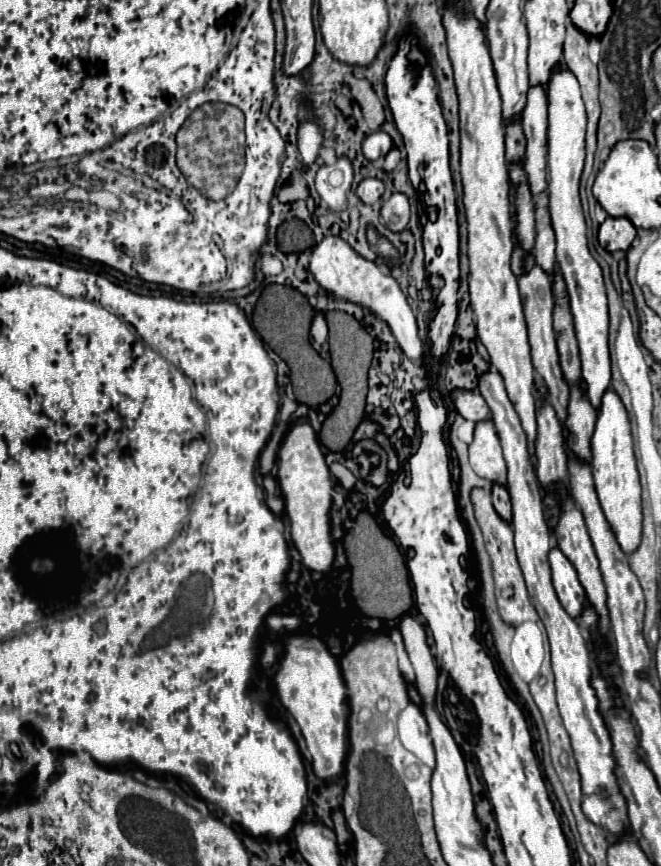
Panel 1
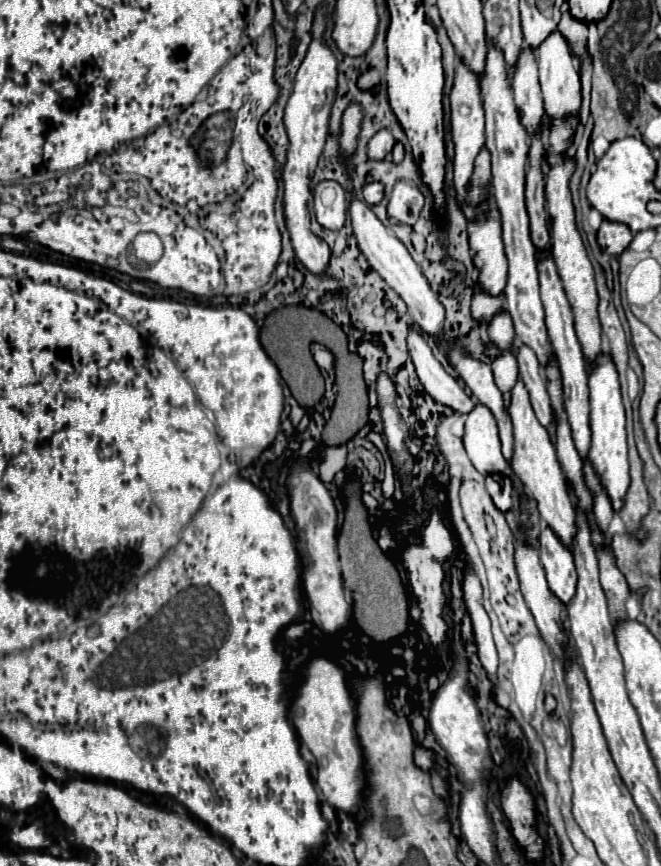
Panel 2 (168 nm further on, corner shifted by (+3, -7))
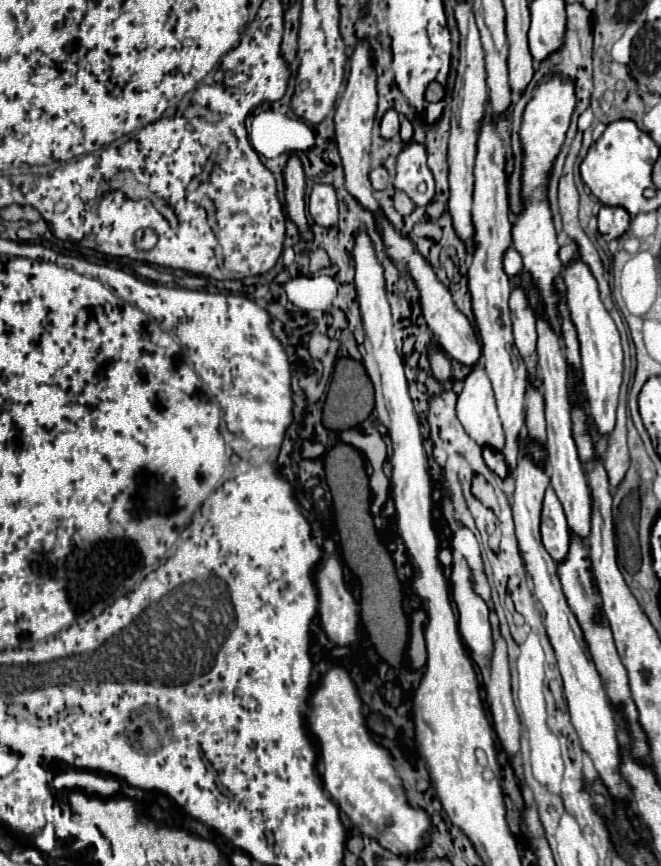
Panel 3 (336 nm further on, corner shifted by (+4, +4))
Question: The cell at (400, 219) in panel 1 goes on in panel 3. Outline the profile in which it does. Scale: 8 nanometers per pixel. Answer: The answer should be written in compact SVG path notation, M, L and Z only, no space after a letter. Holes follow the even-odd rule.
M409 143L401 151L393 185L395 189L407 193L407 197L417 207L423 207L431 201L435 194L435 181L427 167L427 155L423 145Z

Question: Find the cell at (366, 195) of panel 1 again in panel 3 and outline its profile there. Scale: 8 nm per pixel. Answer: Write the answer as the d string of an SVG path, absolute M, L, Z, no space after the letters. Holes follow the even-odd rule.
M379 166L371 171L371 185L374 191L383 191L389 181L389 173L383 166Z

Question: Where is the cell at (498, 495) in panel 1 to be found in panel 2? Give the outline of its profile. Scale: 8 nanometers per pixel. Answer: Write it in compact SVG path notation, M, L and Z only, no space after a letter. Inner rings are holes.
M488 474L486 476L486 488L496 504L498 510L506 512L514 506L514 500L512 500L512 478L506 476L506 474Z

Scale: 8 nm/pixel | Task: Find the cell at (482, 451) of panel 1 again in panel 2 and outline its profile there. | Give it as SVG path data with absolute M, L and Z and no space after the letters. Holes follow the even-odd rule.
M476 404L470 410L464 426L464 448L480 474L510 474L508 462L500 450L498 426L494 414L484 404Z

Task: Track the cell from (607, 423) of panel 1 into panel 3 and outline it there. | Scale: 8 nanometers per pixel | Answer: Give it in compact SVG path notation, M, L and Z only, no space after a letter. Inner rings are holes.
M575 261L565 269L565 285L567 285L567 305L569 313L573 315L571 321L577 327L579 343L581 343L581 361L583 361L583 389L589 403L589 413L593 417L595 429L599 435L611 435L615 429L615 413L617 413L617 399L623 375L623 351L619 341L619 331L603 307L599 299L597 281L591 275L589 267L583 261Z

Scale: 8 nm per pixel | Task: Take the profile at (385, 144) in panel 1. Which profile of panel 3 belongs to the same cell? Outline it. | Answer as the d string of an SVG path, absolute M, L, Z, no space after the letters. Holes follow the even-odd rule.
M389 109L383 115L381 125L379 125L379 131L381 131L381 137L383 139L393 139L399 133L399 115L397 115L395 109Z

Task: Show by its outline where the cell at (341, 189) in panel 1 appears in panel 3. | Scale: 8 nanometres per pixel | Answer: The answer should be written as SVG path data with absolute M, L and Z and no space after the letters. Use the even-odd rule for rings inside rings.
M317 183L309 195L309 215L317 225L333 227L339 221L339 201L333 185Z

